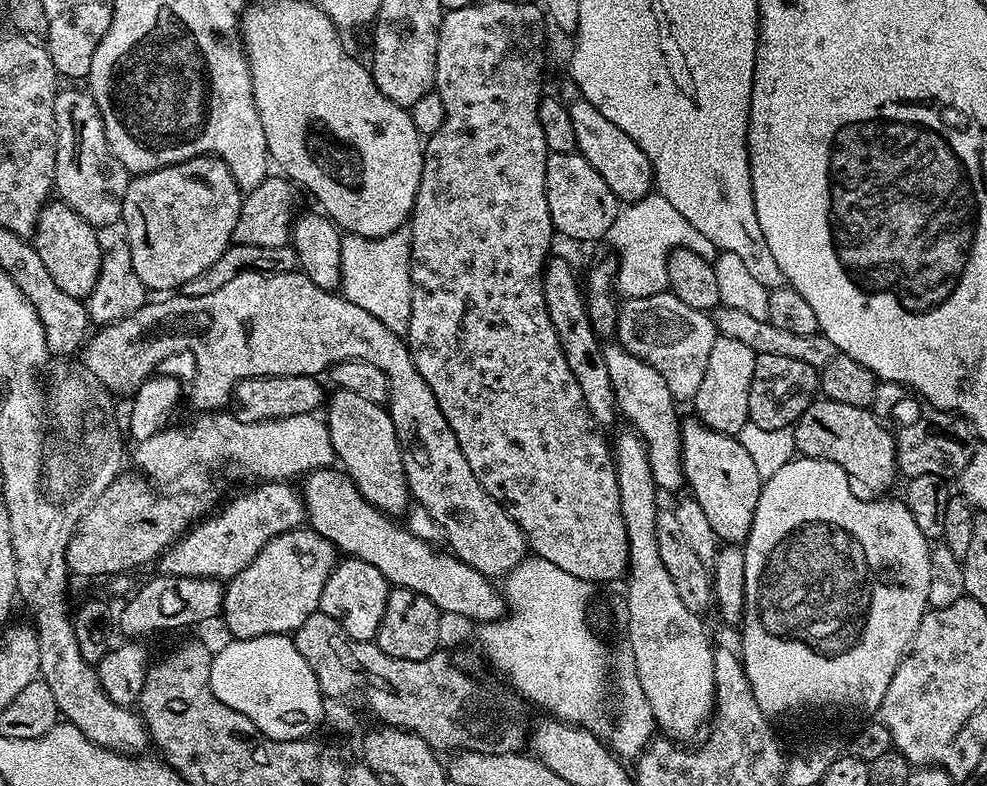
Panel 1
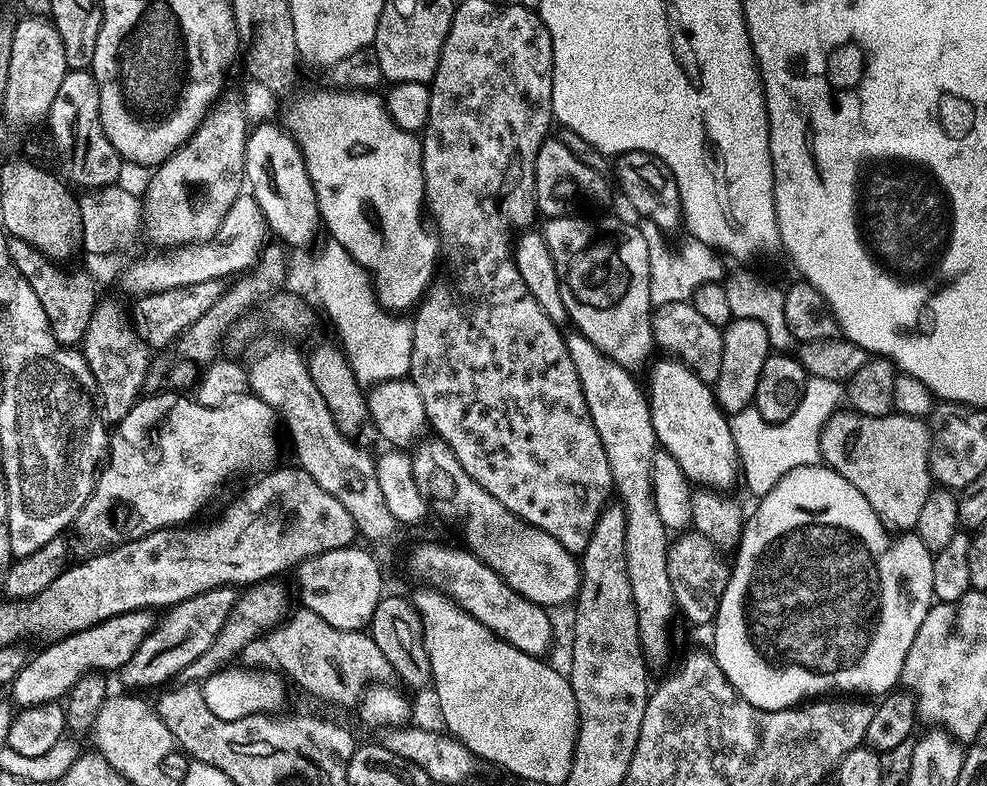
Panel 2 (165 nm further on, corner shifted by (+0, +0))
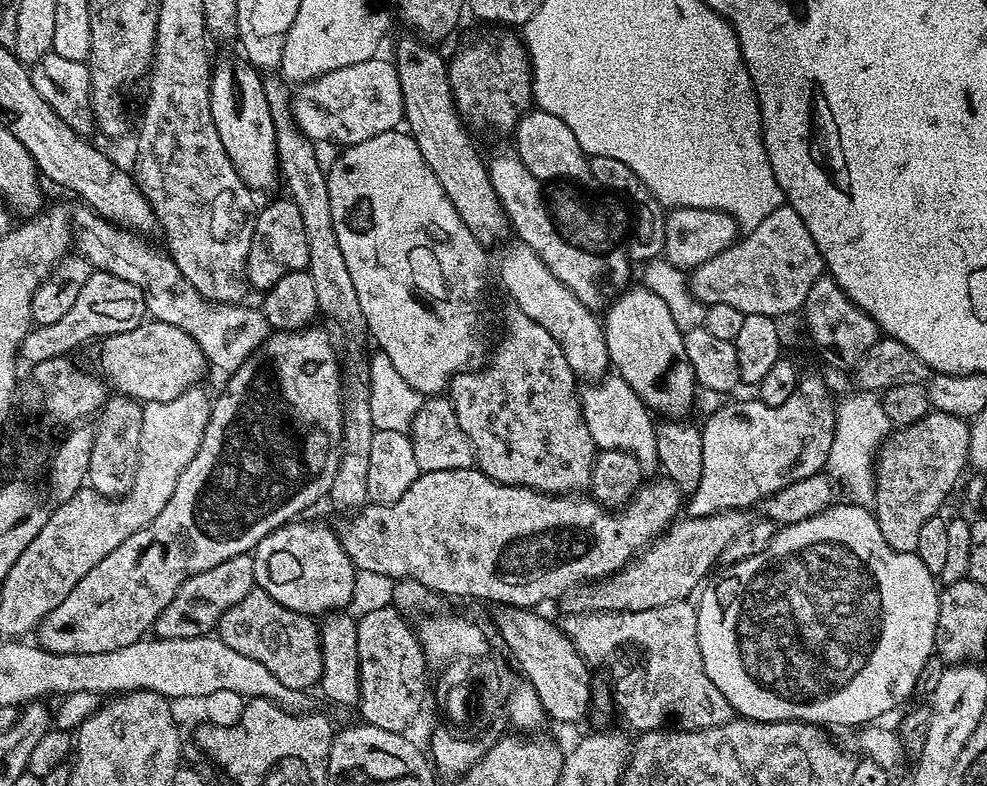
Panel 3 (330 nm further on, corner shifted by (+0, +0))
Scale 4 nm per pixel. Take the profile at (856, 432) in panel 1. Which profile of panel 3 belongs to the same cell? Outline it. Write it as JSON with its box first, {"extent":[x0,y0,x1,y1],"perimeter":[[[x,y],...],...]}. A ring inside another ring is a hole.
{"extent":[874,410,969,552],"perimeter":[[[935,410],[929,411],[928,415],[918,422],[903,425],[884,440],[874,460],[876,473],[874,515],[878,522],[878,530],[882,530],[882,538],[886,538],[886,546],[890,546],[890,550],[915,552],[922,525],[930,522],[930,518],[941,511],[940,507],[947,502],[948,495],[955,490],[964,468],[969,467],[969,450],[969,421],[958,418],[954,414],[942,414]]]}

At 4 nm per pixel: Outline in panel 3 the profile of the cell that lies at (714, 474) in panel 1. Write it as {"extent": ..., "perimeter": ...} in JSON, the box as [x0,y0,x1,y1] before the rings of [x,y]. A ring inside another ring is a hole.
{"extent":[602,286,697,418],"perimeter":[[[632,286],[609,303],[602,316],[608,358],[615,375],[623,378],[653,413],[664,418],[684,418],[697,403],[694,366],[686,358],[684,333],[674,322],[666,302],[649,288]]]}

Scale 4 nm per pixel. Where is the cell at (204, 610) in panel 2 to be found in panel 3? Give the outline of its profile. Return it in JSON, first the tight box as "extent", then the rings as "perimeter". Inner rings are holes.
{"extent":[154,553,255,640],"perimeter":[[[244,553],[227,559],[226,562],[219,563],[202,574],[191,576],[179,588],[170,606],[166,606],[162,614],[158,614],[154,625],[155,635],[162,640],[209,635],[219,625],[222,614],[252,592],[255,587],[253,574],[252,557],[249,553]]]}

